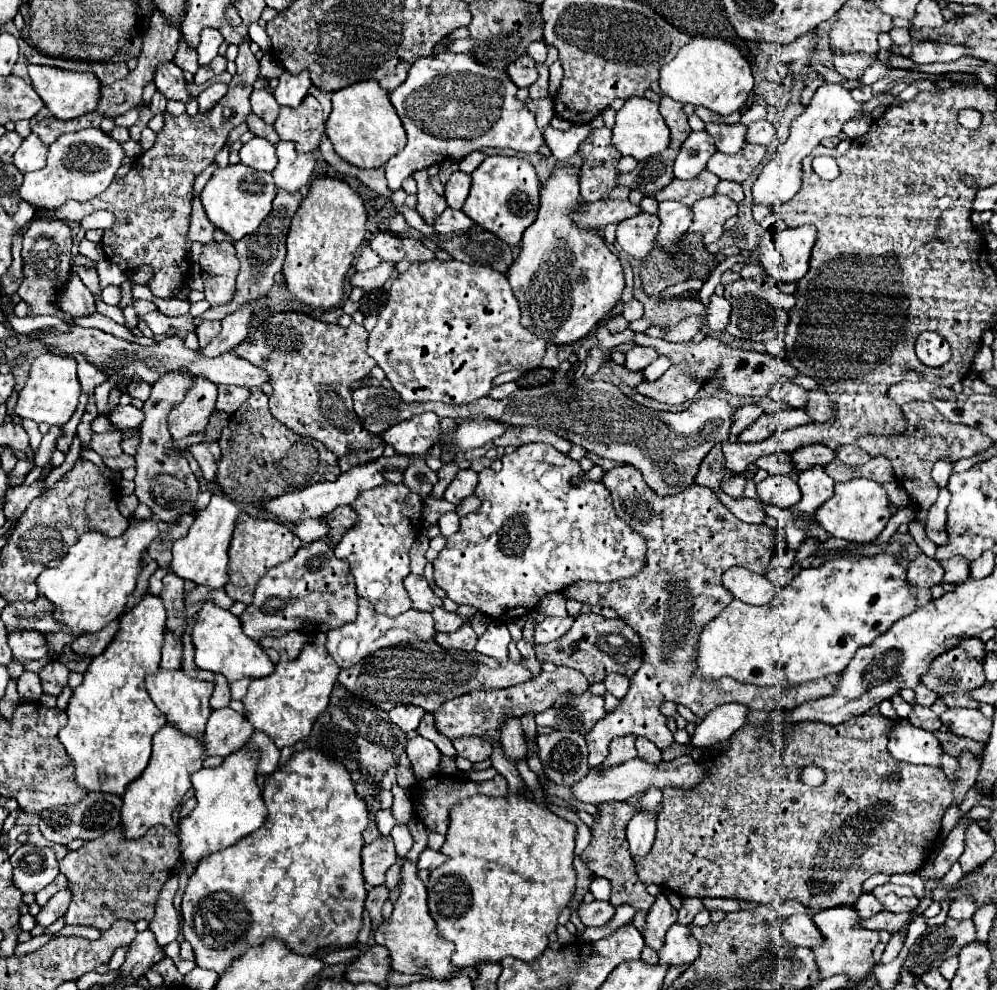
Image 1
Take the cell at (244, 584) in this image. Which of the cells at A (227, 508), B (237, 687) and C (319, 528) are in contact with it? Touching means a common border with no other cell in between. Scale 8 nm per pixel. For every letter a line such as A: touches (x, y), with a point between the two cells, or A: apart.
A: touches (228, 548)
B: apart
C: touches (297, 536)

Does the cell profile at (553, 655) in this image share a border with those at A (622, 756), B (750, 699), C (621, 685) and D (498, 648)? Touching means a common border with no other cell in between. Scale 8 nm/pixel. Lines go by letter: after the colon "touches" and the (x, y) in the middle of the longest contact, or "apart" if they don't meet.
A: apart
B: touches (639, 642)
C: touches (618, 673)
D: apart

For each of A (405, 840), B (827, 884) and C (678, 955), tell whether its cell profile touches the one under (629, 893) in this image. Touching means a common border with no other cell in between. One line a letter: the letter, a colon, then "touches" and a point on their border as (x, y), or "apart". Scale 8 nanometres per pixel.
A: apart
B: touches (636, 874)
C: apart

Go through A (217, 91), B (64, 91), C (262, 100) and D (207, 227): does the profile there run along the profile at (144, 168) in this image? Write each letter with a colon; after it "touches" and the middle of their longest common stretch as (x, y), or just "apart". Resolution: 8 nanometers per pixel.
A: touches (216, 104)
B: apart
C: touches (249, 101)
D: touches (189, 225)

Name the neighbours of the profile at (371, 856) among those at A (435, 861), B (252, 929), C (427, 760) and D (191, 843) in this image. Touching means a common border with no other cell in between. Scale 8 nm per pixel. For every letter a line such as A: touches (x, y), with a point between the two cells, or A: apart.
A: apart
B: touches (361, 867)
C: apart
D: apart

